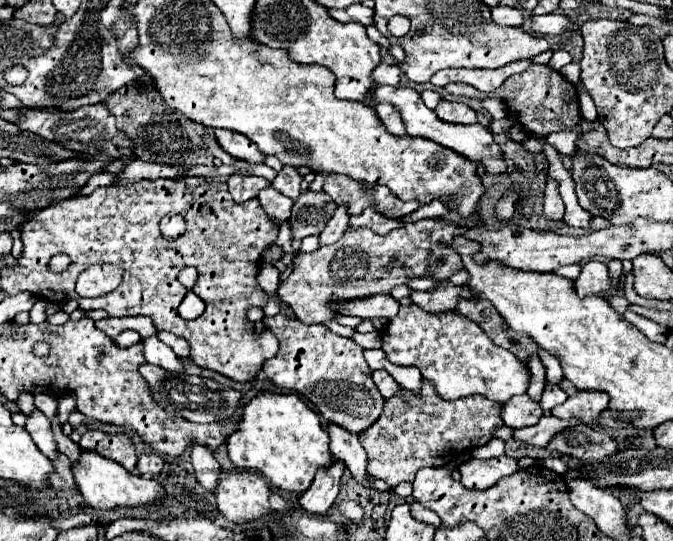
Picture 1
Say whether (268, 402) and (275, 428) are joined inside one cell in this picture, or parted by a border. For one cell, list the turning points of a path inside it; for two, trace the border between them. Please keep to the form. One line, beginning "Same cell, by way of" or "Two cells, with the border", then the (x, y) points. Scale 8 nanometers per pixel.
Same cell, by way of (265, 419)

